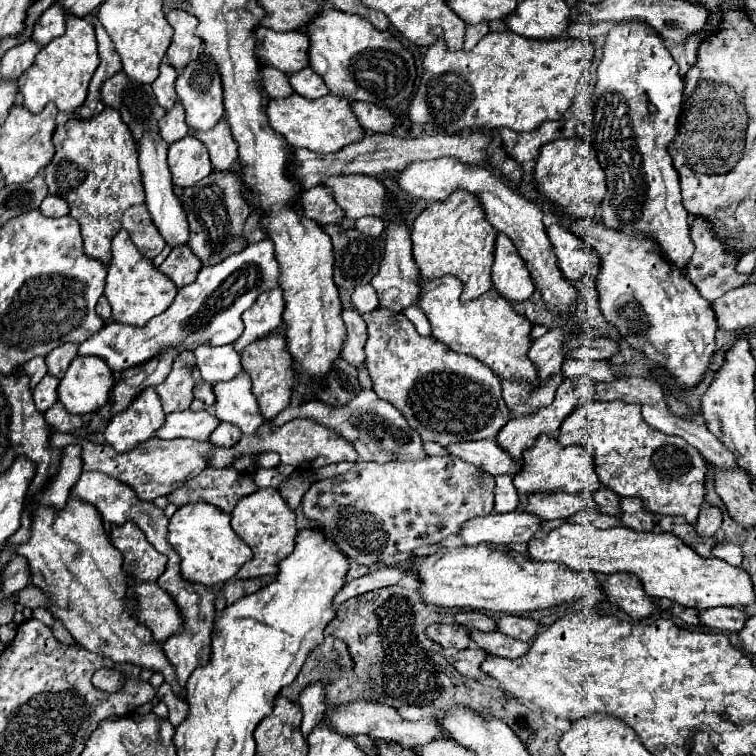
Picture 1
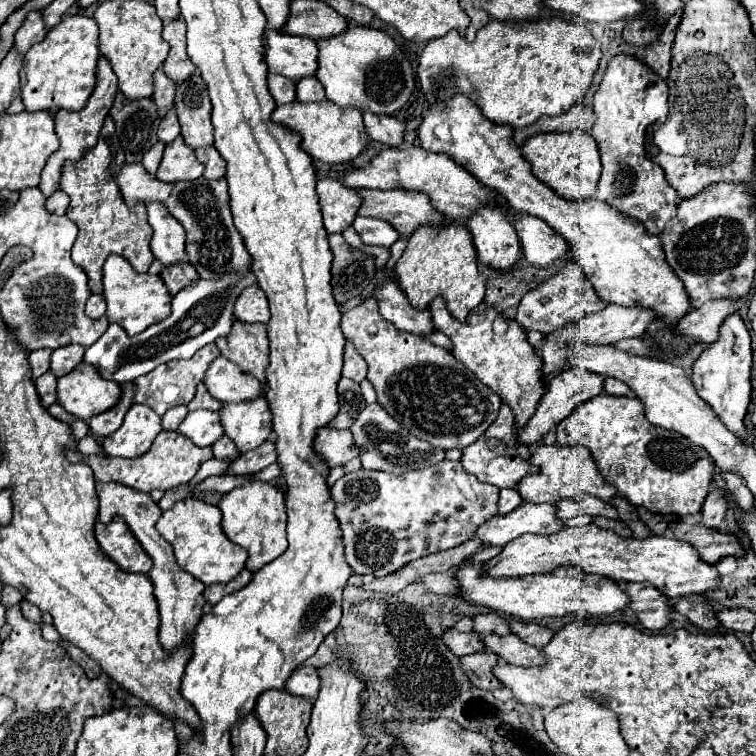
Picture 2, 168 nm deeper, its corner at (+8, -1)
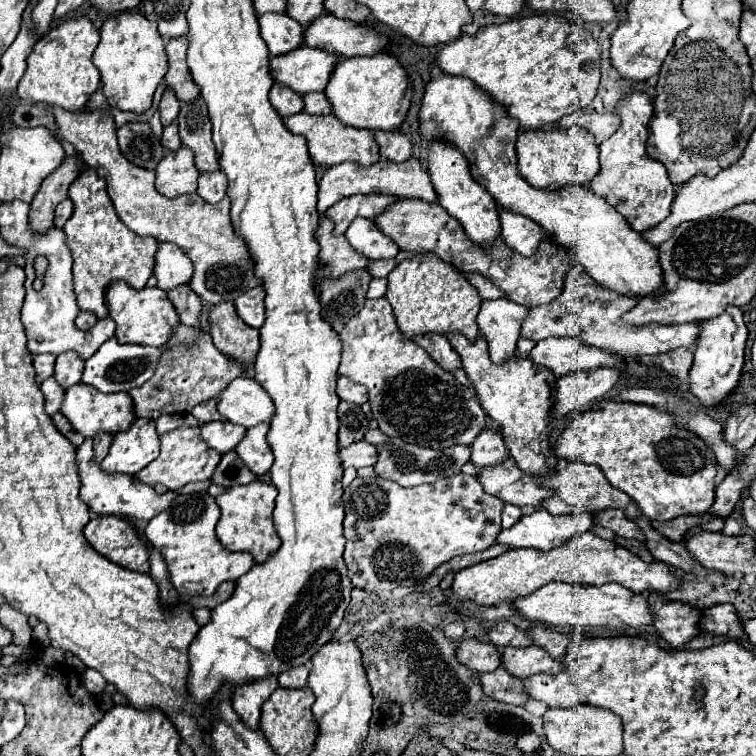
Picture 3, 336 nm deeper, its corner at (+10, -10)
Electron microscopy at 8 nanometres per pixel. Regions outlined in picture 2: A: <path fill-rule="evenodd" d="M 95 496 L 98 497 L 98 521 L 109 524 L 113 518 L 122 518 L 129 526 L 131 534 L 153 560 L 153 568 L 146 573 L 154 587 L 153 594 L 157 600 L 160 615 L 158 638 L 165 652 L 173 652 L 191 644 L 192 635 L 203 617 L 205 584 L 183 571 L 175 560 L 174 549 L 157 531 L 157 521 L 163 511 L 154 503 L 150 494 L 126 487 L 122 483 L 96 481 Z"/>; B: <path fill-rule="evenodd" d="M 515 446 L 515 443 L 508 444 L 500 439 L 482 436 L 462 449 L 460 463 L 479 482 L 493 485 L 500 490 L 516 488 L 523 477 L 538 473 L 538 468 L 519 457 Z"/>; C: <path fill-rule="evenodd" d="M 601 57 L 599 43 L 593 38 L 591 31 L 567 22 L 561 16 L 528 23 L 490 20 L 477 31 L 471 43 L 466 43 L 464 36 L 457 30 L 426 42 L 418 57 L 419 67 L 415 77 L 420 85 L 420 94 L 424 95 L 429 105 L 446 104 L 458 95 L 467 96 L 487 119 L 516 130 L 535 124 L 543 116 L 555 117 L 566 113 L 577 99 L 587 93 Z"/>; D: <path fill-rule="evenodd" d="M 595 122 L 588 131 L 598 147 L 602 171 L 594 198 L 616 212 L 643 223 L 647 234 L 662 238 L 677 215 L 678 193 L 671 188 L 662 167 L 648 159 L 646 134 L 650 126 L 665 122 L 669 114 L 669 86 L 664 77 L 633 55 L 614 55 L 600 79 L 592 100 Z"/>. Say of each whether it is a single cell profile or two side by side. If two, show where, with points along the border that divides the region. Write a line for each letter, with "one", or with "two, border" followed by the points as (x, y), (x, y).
A: one
B: one
C: one
D: one

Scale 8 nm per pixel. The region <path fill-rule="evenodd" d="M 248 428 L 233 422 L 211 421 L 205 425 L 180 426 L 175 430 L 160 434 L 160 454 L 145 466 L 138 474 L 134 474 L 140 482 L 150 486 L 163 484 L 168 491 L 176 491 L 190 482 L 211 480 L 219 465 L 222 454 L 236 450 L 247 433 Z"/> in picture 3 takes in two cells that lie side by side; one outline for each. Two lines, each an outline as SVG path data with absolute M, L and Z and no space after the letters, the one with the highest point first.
M211 421L205 425L200 425L202 440L212 449L221 454L236 450L236 446L241 443L247 433L248 428L233 424L233 422Z
M199 424L193 427L180 426L175 430L160 434L159 456L138 474L134 474L134 477L150 486L163 484L167 486L168 491L176 491L190 482L211 480L221 458L221 453L202 440Z

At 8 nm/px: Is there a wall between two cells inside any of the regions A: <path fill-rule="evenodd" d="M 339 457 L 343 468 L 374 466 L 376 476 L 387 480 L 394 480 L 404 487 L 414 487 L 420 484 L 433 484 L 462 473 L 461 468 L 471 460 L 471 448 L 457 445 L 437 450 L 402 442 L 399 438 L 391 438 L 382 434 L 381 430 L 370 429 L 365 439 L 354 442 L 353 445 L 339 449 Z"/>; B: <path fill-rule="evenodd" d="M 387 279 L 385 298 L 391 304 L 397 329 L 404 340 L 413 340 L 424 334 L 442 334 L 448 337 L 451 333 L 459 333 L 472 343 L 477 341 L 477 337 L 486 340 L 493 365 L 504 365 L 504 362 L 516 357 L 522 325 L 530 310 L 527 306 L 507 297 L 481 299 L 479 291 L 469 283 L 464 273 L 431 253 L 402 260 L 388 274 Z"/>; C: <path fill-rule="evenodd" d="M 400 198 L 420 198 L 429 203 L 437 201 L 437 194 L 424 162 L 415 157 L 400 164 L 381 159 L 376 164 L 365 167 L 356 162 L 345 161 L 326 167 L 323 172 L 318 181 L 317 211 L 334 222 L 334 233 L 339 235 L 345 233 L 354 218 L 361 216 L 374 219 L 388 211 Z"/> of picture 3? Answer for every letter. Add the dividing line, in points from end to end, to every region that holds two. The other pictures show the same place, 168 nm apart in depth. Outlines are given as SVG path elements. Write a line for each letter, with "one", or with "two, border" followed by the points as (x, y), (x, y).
A: two, border (364, 439), (376, 447), (377, 460), (374, 465)
B: two, border (482, 299), (475, 317), (480, 336)
C: two, border (400, 197), (390, 193), (374, 192), (348, 195), (332, 205), (325, 214)

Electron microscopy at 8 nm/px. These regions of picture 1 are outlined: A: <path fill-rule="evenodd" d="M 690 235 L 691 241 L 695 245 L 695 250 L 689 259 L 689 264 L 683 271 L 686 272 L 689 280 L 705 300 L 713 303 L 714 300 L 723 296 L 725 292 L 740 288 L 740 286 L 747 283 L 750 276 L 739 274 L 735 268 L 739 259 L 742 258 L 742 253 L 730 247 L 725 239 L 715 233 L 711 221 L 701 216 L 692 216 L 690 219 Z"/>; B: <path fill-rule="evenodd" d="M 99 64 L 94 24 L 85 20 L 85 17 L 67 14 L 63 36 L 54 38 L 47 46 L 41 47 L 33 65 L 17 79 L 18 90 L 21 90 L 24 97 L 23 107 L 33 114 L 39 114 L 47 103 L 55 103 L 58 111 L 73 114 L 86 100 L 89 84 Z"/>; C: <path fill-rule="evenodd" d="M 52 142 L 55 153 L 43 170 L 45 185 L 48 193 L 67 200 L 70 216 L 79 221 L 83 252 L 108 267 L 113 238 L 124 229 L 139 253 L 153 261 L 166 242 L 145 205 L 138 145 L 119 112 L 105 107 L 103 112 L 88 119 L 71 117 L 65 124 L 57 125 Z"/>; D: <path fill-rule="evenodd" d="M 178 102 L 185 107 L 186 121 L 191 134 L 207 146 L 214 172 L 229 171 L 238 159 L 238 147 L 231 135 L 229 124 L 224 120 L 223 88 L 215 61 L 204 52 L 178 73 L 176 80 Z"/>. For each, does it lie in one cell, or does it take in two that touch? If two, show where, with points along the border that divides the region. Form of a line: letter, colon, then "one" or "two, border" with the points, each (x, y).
A: one
B: one
C: one
D: two, border (223, 119), (208, 129), (193, 130), (191, 132)

